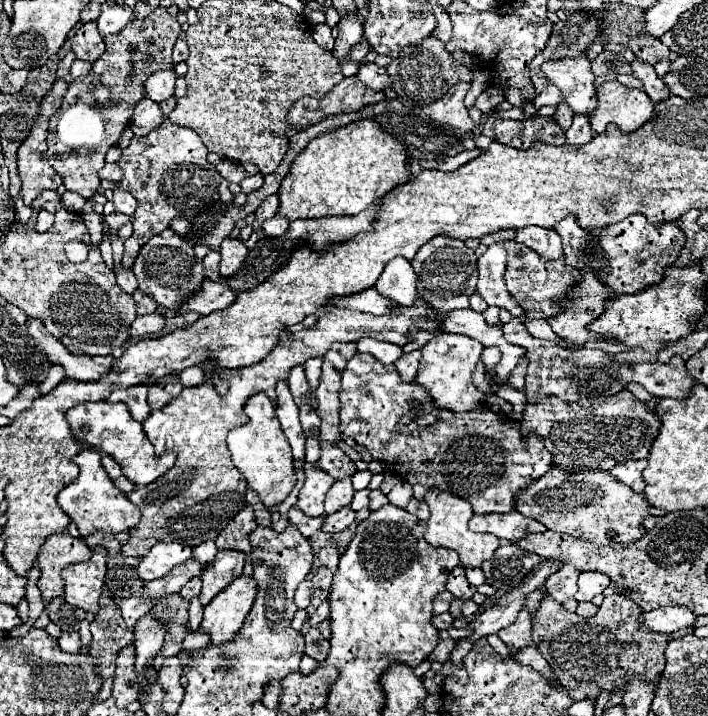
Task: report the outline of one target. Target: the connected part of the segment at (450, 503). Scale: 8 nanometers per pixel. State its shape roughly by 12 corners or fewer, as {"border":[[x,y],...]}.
{"border":[[430,488],[426,542],[480,568],[500,540],[468,528],[472,506]]}

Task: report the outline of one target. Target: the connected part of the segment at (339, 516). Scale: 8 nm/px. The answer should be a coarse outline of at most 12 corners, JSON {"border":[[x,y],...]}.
{"border":[[350,508],[326,514],[324,532],[342,532],[354,522],[356,512]]}

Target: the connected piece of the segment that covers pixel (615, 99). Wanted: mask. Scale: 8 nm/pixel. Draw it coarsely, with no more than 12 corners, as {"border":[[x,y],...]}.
{"border":[[618,80],[598,88],[592,130],[634,132],[652,118],[644,90]]}

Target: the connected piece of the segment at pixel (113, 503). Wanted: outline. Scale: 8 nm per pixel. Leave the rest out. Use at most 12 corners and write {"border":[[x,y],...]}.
{"border":[[98,450],[74,456],[58,494],[80,536],[128,532],[140,512],[108,478]]}

